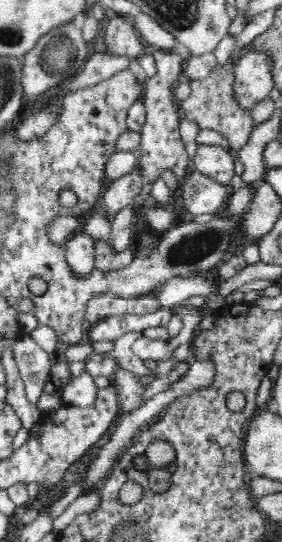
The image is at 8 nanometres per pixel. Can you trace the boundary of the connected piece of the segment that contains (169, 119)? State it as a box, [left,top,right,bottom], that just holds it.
[136,47,190,183]

